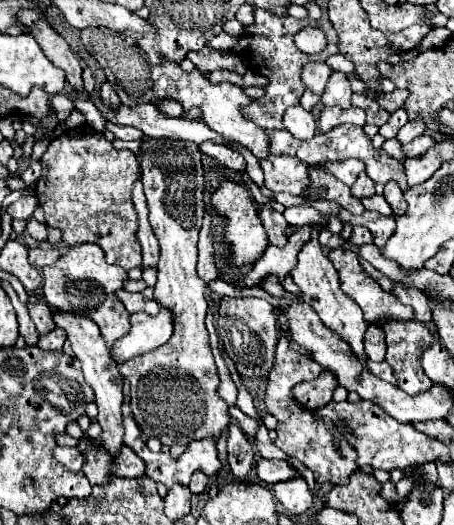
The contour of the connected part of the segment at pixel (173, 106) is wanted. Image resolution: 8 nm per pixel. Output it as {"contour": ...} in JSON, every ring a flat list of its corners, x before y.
{"contour":[[154,101,154,105,160,105,160,109,164,107,164,113,168,113,168,117,182,117,184,109,180,109,178,101]]}

